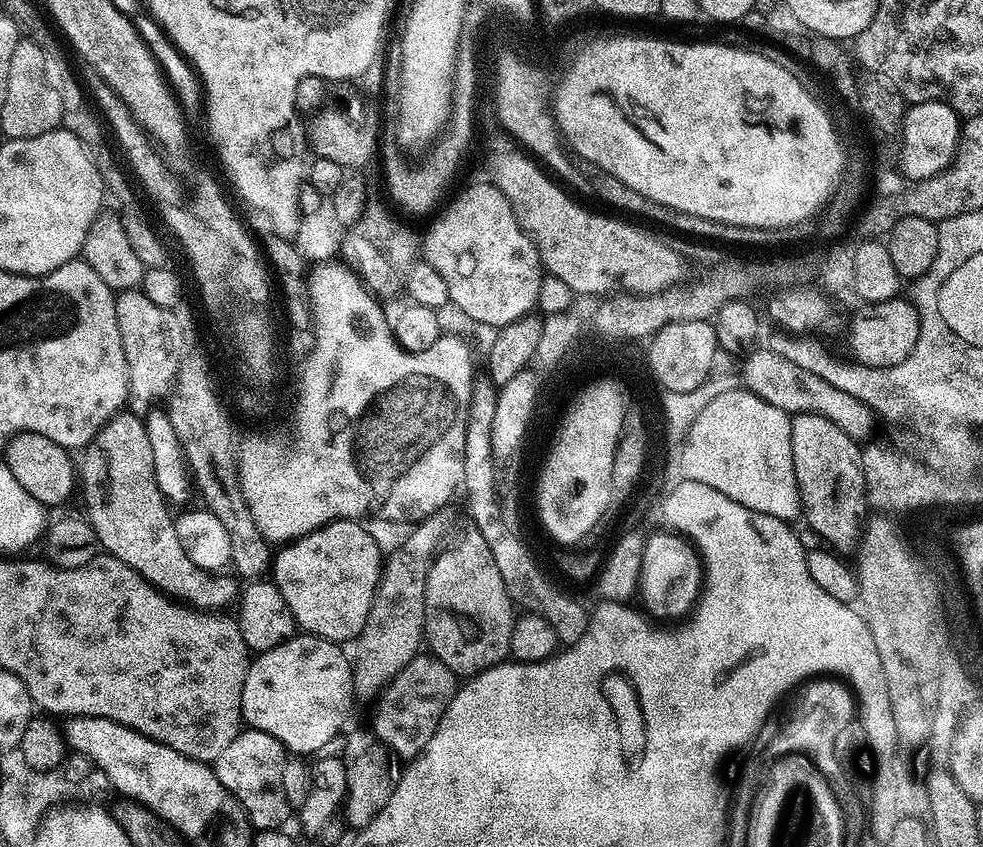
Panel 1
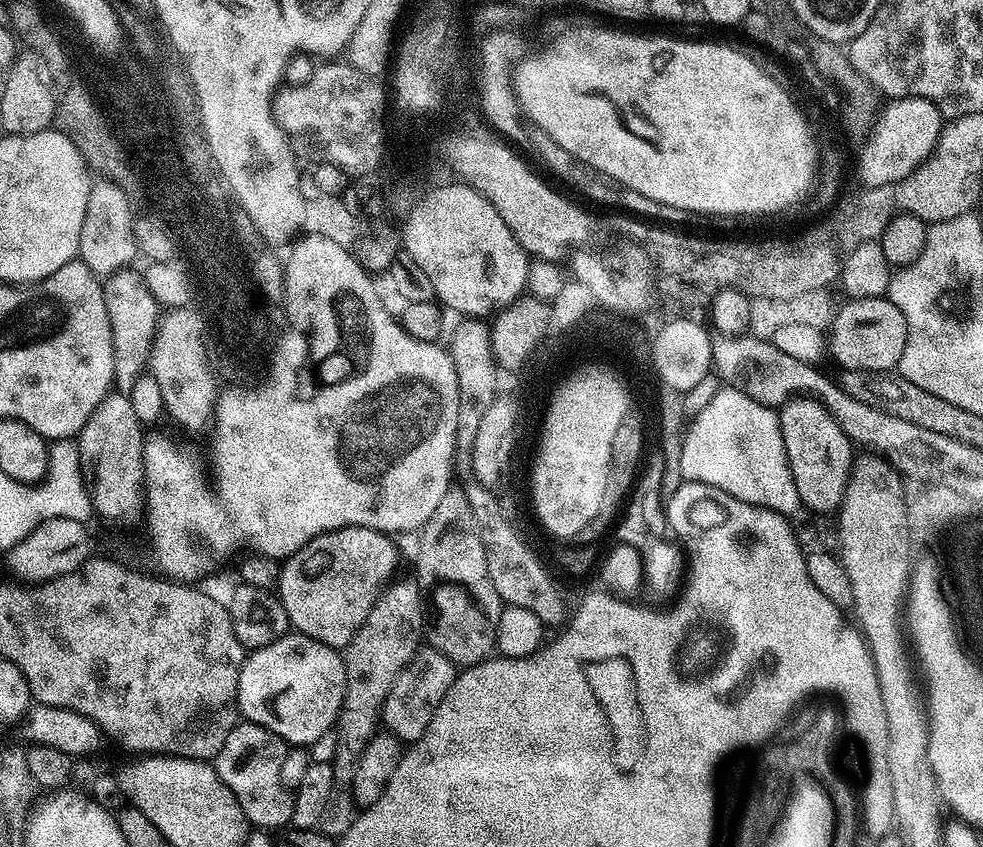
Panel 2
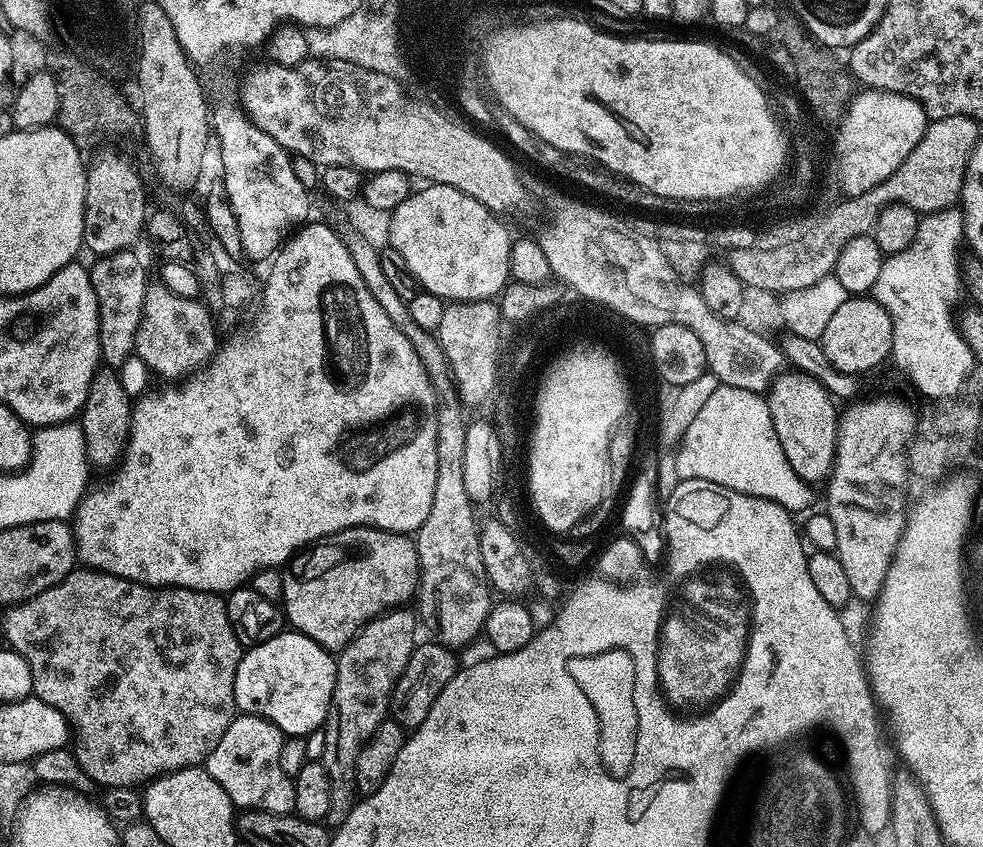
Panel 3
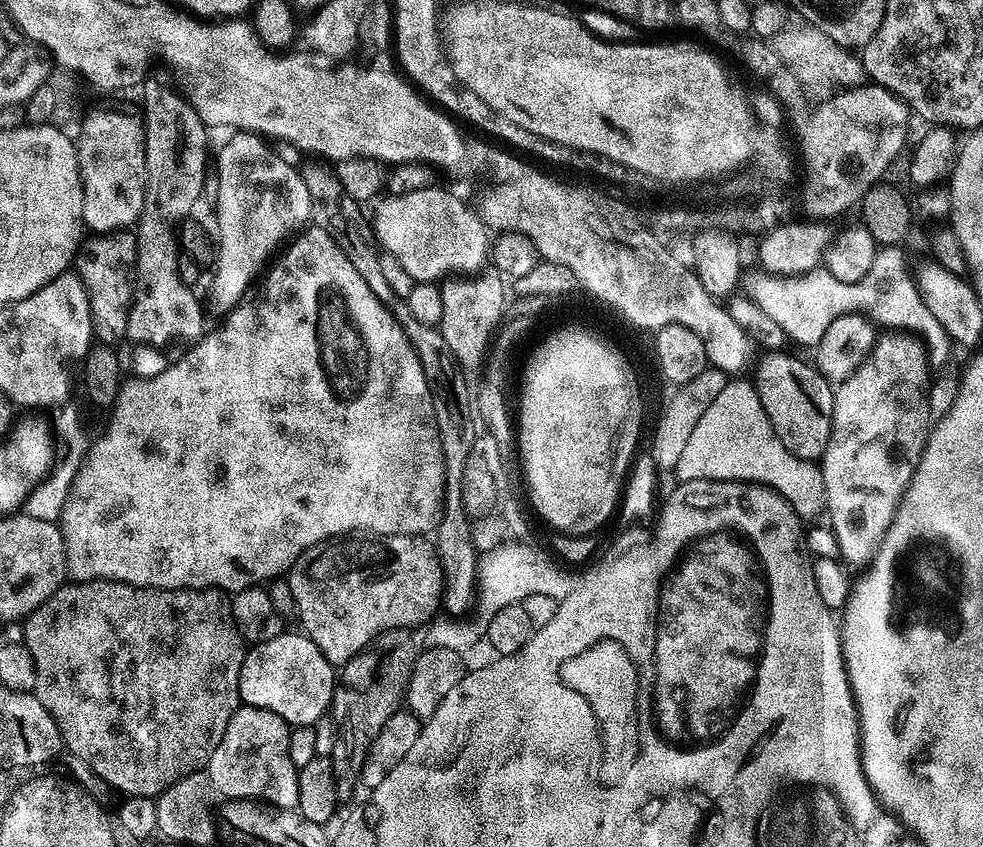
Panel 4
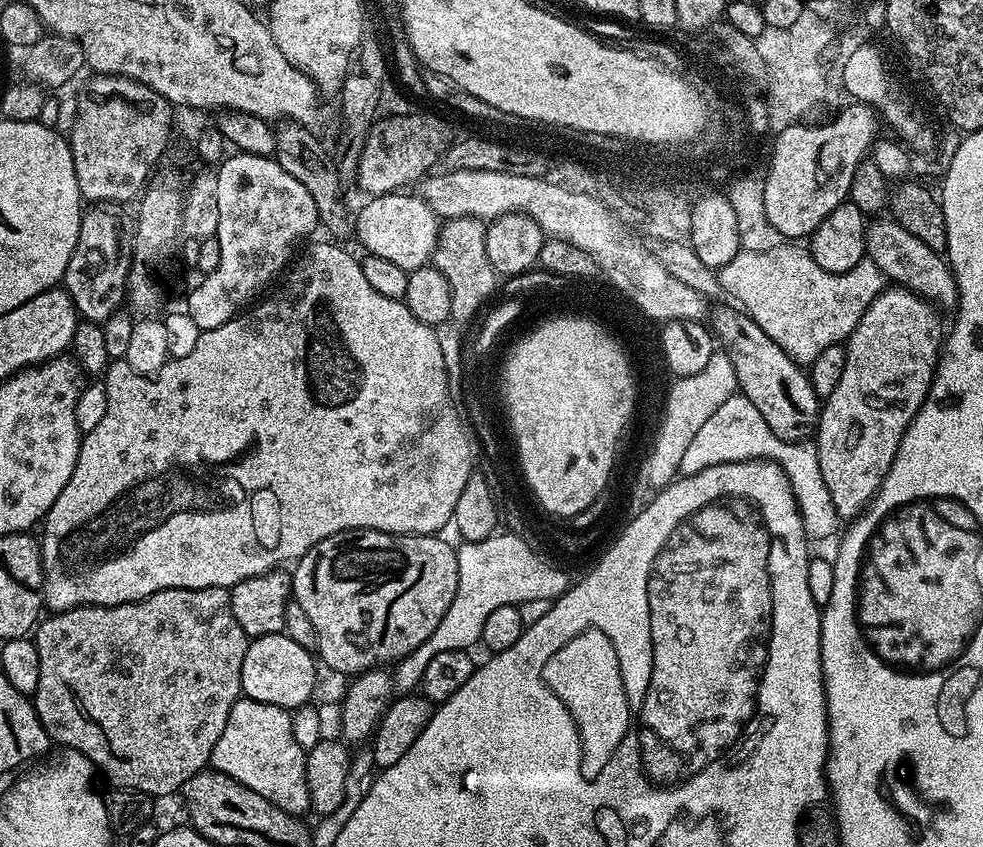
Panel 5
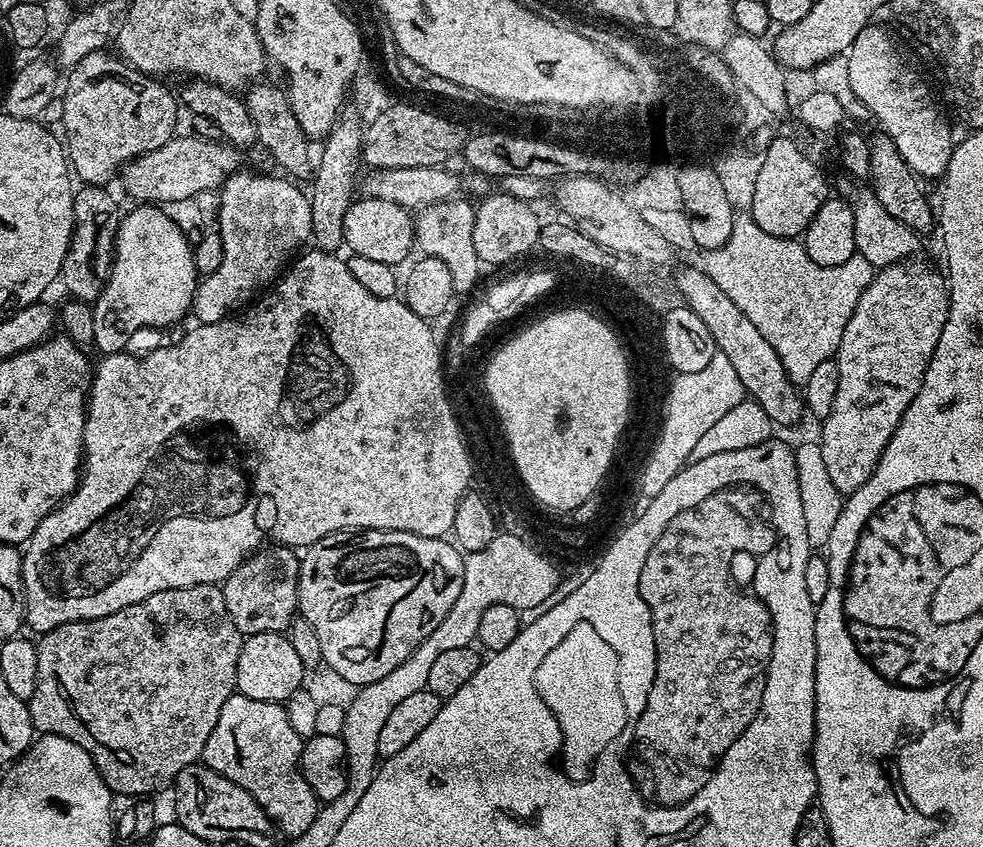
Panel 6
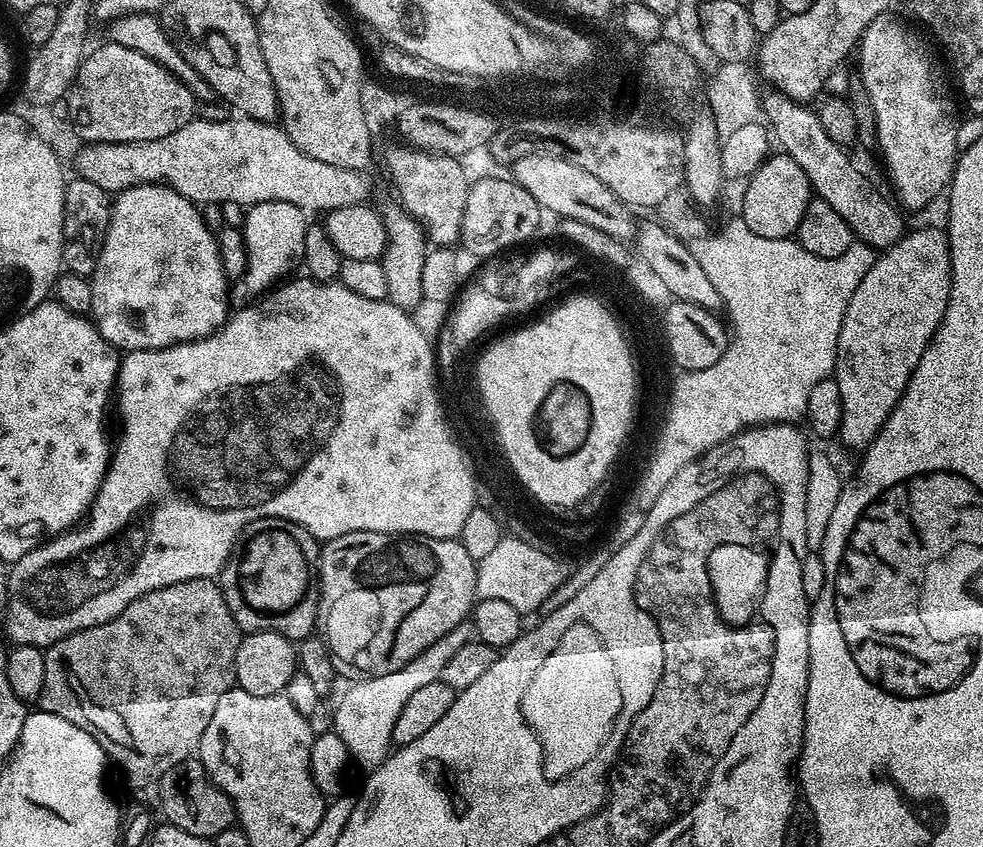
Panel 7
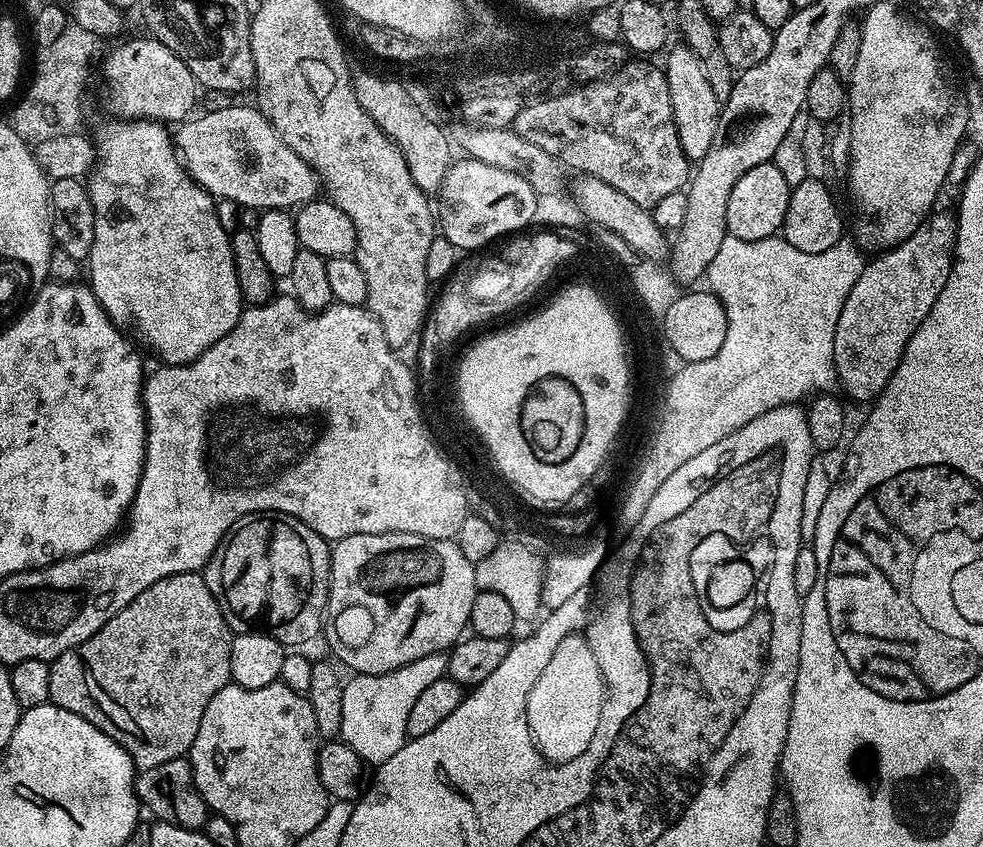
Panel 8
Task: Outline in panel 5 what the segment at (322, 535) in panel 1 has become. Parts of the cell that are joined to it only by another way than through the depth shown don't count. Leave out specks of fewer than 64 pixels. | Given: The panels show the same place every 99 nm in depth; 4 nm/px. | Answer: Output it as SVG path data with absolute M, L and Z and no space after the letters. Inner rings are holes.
M351 528L338 534L330 534L330 538L322 538L311 550L299 560L295 561L296 573L290 576L290 592L295 600L306 610L306 615L310 617L310 626L314 626L316 631L316 647L319 659L328 668L333 668L336 672L348 672L347 674L359 674L366 672L370 668L387 665L387 660L391 662L399 661L405 656L409 656L414 649L422 646L430 634L434 634L434 626L442 622L442 614L450 610L450 602L454 602L454 594L458 590L458 558L456 548L448 545L446 541L439 540L439 535L413 536L411 534L393 534L390 532L379 532L373 528Z

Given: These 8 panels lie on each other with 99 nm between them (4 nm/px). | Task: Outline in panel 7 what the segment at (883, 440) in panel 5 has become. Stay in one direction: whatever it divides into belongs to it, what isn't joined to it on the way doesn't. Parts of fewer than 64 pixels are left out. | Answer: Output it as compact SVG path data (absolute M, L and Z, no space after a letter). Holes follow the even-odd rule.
M943 227L920 228L917 232L905 231L900 240L896 240L883 249L882 254L877 255L874 266L866 270L866 278L858 282L858 290L854 290L842 318L834 373L838 391L842 394L842 422L838 440L846 447L857 450L867 448L882 430L886 418L890 418L926 346L946 314L951 289L952 248L948 244L948 233Z

